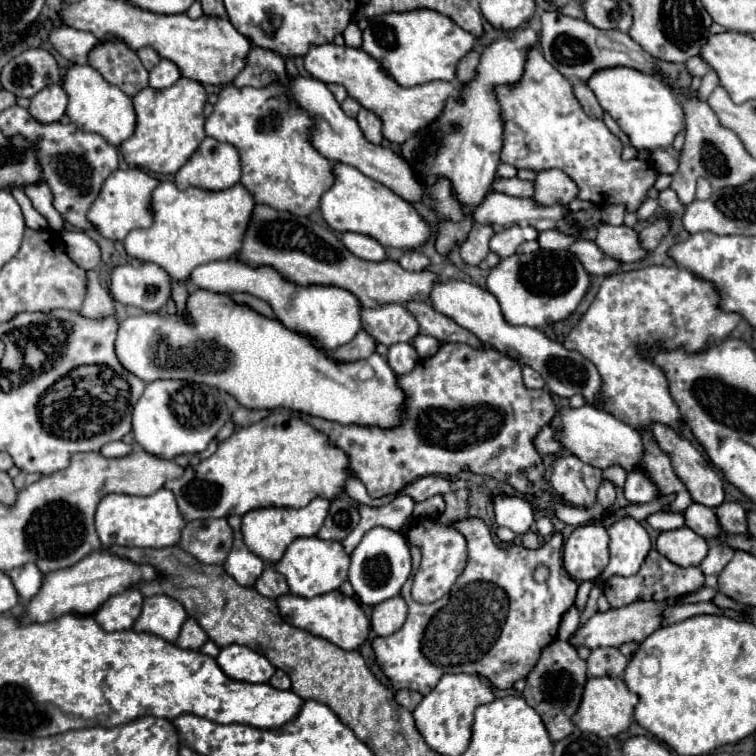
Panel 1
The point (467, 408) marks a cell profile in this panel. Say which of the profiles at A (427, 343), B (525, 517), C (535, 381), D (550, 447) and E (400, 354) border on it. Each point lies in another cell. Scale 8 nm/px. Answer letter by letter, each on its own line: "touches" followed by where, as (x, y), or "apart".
A: touches (432, 355)
B: touches (518, 493)
C: touches (524, 382)
D: touches (536, 438)
E: touches (411, 369)

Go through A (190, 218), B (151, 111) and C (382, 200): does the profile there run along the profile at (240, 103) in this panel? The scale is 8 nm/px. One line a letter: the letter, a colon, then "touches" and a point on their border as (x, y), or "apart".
A: touches (249, 191)
B: touches (204, 127)
C: touches (328, 188)

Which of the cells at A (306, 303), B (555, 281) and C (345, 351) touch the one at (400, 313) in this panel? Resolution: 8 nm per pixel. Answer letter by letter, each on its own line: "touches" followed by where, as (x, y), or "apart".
A: touches (360, 318)
B: apart
C: touches (370, 334)

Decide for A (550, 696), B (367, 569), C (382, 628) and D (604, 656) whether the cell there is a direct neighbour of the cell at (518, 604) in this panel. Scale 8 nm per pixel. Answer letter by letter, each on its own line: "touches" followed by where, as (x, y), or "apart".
A: touches (539, 657)
B: touches (403, 585)
C: touches (402, 624)
D: apart

